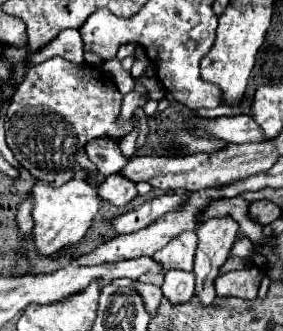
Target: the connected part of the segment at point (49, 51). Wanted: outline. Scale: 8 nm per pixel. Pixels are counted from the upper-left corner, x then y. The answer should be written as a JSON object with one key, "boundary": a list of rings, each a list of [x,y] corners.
{"boundary":[[[65,29],[61,31],[51,43],[47,43],[43,49],[35,51],[29,55],[31,63],[41,63],[51,57],[63,57],[71,63],[81,63],[83,61],[83,43],[81,35],[77,29]]]}

